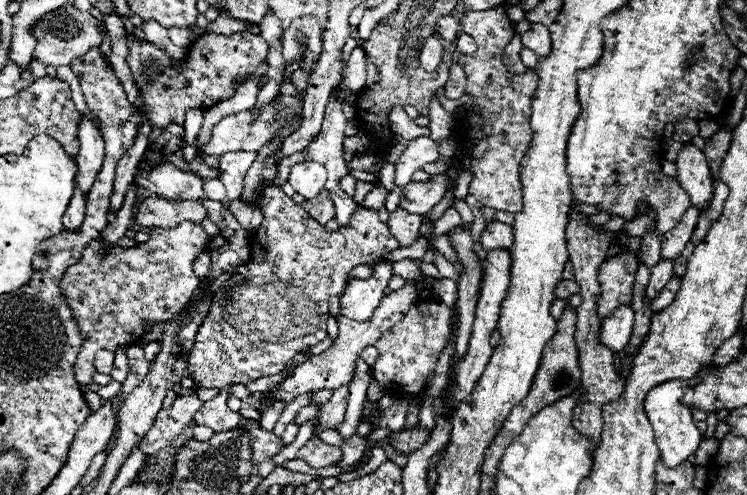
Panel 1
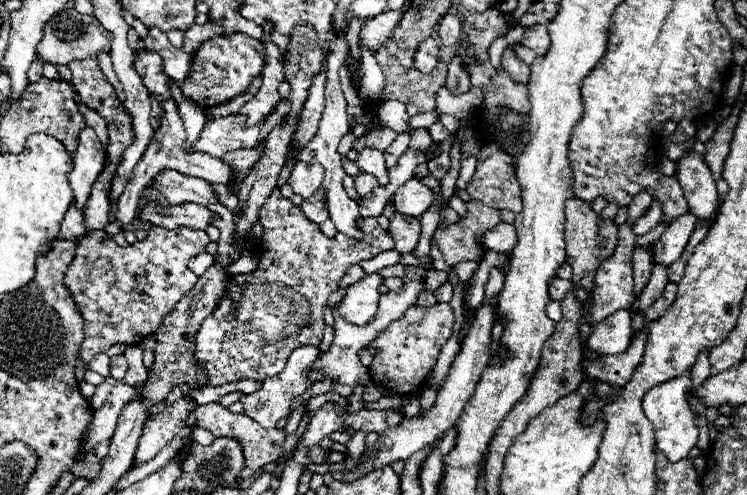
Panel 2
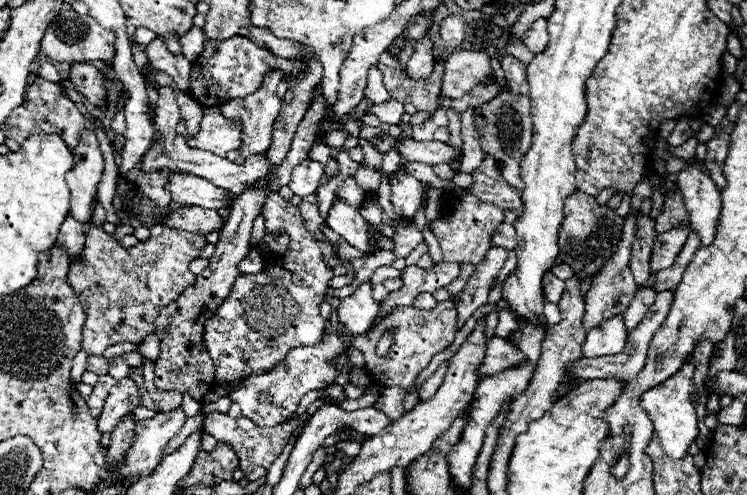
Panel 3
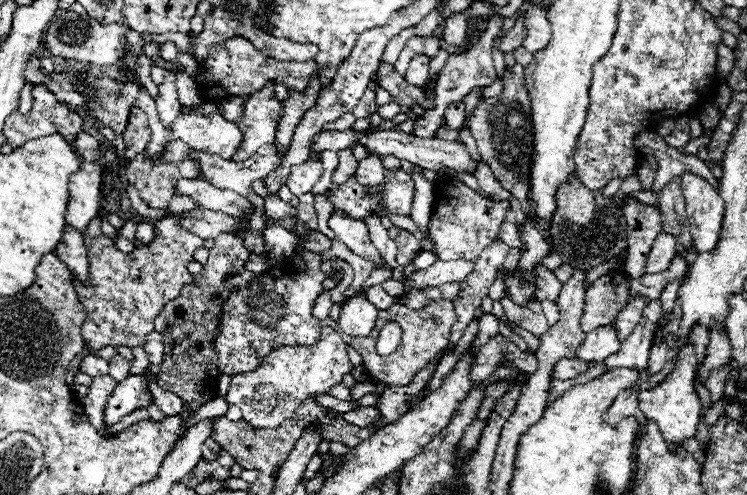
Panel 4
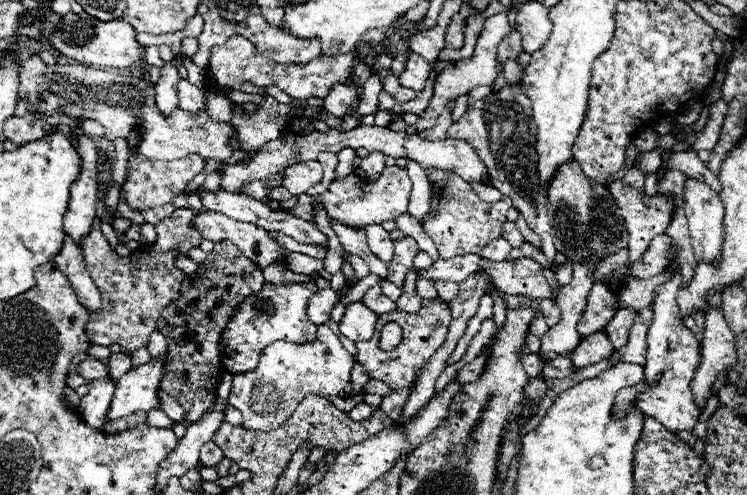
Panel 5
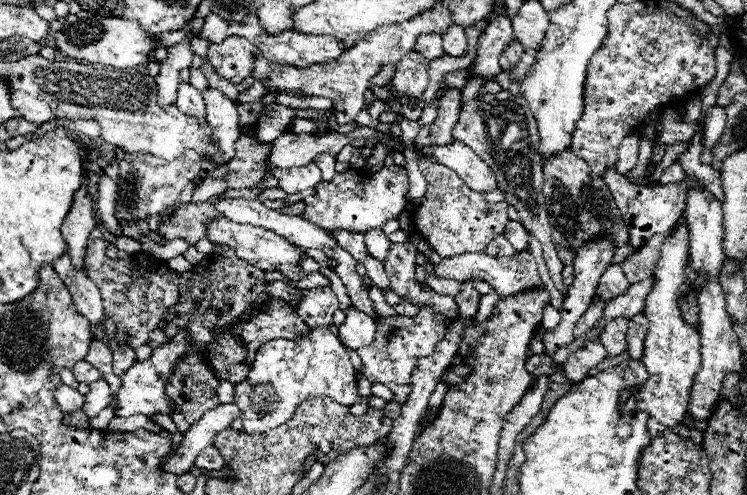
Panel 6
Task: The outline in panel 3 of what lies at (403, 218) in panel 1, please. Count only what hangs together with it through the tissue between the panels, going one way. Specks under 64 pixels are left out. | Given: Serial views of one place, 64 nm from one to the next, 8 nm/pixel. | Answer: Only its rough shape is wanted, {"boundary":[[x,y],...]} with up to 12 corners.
{"boundary":[[410,220],[394,222],[396,258],[406,258],[424,238]]}

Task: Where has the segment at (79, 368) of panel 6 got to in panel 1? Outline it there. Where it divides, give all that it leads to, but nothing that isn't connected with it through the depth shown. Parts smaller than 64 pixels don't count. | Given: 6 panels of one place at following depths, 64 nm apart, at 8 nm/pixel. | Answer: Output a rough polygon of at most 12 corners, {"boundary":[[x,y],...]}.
{"boundary":[[100,350],[94,364],[96,372],[110,374],[114,368],[114,352]]}

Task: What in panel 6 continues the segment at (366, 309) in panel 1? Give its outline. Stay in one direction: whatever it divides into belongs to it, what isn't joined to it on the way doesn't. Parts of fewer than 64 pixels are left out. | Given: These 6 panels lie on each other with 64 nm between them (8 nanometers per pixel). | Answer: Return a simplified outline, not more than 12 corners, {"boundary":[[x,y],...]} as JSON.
{"boundary":[[354,308],[338,328],[346,348],[370,344],[376,322]]}

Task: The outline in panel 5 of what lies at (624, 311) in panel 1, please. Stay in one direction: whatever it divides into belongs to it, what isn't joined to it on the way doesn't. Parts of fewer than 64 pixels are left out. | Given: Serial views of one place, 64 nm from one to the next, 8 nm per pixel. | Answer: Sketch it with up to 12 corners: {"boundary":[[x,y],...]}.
{"boundary":[[606,332],[586,336],[570,354],[576,370],[612,356]]}

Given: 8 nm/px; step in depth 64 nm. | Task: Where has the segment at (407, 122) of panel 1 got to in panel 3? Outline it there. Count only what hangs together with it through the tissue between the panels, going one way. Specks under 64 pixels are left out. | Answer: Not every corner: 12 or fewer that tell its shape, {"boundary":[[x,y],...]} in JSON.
{"boundary":[[398,100],[374,104],[370,112],[386,124],[402,124],[404,106]]}

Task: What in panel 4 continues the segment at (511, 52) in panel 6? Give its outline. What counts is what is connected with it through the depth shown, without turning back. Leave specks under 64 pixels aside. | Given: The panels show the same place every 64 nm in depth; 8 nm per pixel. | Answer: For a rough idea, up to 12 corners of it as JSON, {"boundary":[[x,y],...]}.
{"boundary":[[524,20],[500,38],[500,52],[510,54],[524,40]]}

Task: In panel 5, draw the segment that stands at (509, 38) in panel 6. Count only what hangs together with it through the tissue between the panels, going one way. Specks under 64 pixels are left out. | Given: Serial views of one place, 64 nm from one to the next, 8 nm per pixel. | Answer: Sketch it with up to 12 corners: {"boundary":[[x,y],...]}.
{"boundary":[[506,12],[486,18],[474,54],[436,78],[434,96],[416,122],[434,128],[450,98],[490,86],[496,50],[510,34]]}

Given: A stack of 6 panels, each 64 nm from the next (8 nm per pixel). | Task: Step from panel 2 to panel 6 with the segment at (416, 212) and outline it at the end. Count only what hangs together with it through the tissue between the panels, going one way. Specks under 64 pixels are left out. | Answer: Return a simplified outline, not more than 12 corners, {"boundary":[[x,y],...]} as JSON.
{"boundary":[[384,166],[322,180],[302,218],[366,234],[404,212],[408,176]]}

